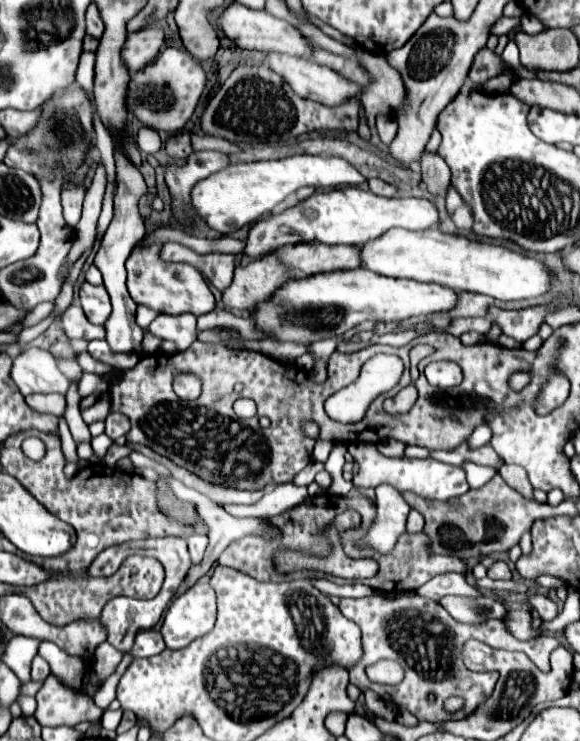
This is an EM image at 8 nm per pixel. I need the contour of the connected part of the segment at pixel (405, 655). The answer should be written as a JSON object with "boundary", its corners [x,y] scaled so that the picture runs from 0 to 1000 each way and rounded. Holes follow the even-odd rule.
{"boundary":[[[693,802],[686,807],[662,807],[662,804],[634,804],[634,807],[586,807],[586,826],[590,829],[621,829],[621,850],[624,850],[624,872],[628,885],[624,891],[603,904],[603,918],[624,934],[645,931],[659,945],[686,953],[697,950],[721,972],[776,972],[776,969],[800,969],[807,966],[834,942],[841,942],[855,923],[855,907],[810,907],[797,896],[797,869],[810,861],[838,866],[841,872],[862,877],[893,877],[903,880],[934,907],[948,904],[945,885],[966,866],[955,858],[931,858],[928,864],[897,866],[879,858],[869,848],[866,837],[838,837],[838,842],[790,842],[790,837],[776,834],[776,829],[748,810],[717,804],[717,802]],[[652,891],[679,891],[697,901],[697,918],[683,926],[645,923],[631,912],[631,899],[648,896]],[[752,939],[752,950],[741,950],[738,942]],[[776,939],[790,939],[800,945],[800,955],[790,961],[772,964],[766,958],[766,947]]]}

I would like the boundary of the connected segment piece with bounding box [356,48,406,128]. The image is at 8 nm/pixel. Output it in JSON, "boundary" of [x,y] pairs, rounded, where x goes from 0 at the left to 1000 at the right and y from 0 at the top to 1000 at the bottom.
{"boundary":[[[614,65],[614,81],[641,103],[641,116],[624,124],[621,138],[631,148],[638,173],[645,173],[648,154],[676,154],[679,148],[693,146],[700,135],[700,116],[693,113],[693,103],[662,81],[662,76]]]}

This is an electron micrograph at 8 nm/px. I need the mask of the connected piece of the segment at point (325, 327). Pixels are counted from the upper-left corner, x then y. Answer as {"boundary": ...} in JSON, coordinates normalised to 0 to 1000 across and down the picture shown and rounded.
{"boundary":[[[631,362],[597,367],[562,367],[521,378],[503,378],[486,386],[469,405],[448,410],[438,421],[438,435],[448,445],[466,448],[476,459],[507,459],[517,464],[555,456],[590,453],[621,435],[690,435],[755,421],[776,421],[790,410],[790,397],[762,383],[728,383],[717,378],[669,375]]]}

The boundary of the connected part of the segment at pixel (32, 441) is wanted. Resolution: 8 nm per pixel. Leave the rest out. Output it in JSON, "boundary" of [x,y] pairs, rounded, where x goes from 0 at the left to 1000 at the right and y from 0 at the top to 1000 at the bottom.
{"boundary":[[[45,591],[38,598],[38,607],[48,618],[66,622],[79,610],[76,598],[67,591]]]}

